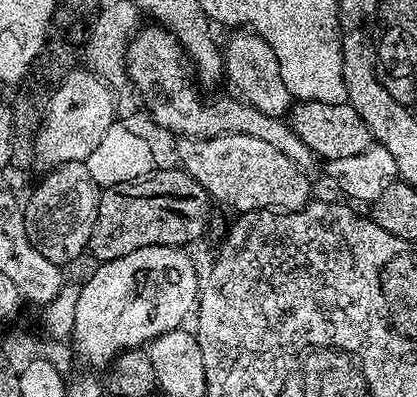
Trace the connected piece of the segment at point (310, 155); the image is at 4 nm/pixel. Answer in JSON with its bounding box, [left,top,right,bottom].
[175,95,316,170]

